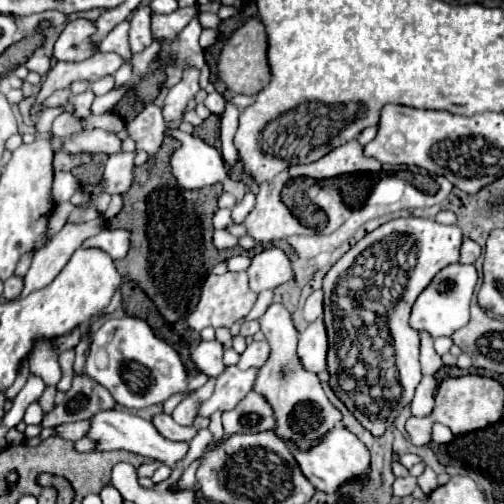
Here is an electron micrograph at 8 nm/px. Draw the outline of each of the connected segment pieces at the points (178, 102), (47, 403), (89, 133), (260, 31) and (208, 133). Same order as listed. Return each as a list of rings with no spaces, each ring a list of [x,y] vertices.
[[[189,66],[183,70],[183,80],[177,86],[173,86],[165,98],[163,116],[169,122],[169,126],[173,128],[179,126],[185,106],[195,96],[197,90],[199,90],[199,70],[195,66]]]
[[[47,386],[47,390],[45,390],[45,392],[43,392],[43,396],[39,398],[39,404],[43,406],[43,412],[49,412],[49,410],[55,406],[55,402],[53,402],[55,392],[57,392],[57,388],[55,388],[55,386]]]
[[[81,130],[63,142],[65,152],[103,152],[107,156],[119,154],[123,140],[105,130]]]
[[[249,18],[233,36],[225,42],[219,56],[219,78],[233,94],[259,94],[271,82],[271,68],[267,64],[267,32],[259,18]]]
[[[211,114],[201,126],[195,128],[193,136],[199,136],[209,144],[217,144],[217,140],[219,140],[219,118],[215,114]]]

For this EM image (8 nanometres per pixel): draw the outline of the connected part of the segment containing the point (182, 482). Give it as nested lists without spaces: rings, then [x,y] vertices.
[[[195,460],[195,464],[191,464],[191,468],[183,470],[183,476],[179,478],[179,484],[175,484],[175,488],[193,488],[197,484],[195,468],[199,468],[199,460]]]

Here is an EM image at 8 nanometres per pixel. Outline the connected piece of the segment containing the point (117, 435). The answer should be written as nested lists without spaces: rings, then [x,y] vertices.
[[[105,410],[105,412],[99,412],[97,416],[93,416],[91,430],[87,436],[99,442],[99,450],[119,450],[119,448],[129,450],[143,458],[151,458],[161,464],[167,464],[169,468],[175,468],[175,464],[179,460],[183,460],[183,456],[187,454],[187,442],[171,442],[171,440],[163,438],[151,422],[139,418],[131,412],[123,412],[123,410]]]

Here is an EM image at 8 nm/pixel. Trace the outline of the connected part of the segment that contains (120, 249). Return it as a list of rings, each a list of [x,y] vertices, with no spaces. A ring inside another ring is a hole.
[[[105,228],[101,230],[99,234],[87,238],[83,242],[85,248],[93,246],[93,248],[101,248],[105,250],[111,258],[125,258],[127,256],[127,250],[131,246],[131,232],[125,230],[125,228],[117,228],[117,230],[111,230],[111,228]]]

